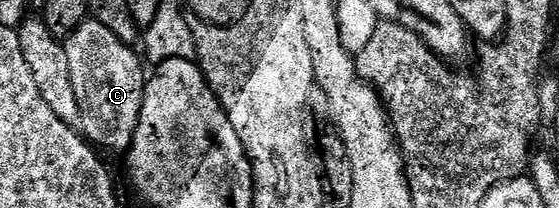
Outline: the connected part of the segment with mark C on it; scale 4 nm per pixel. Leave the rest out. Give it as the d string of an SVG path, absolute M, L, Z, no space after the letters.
M94 18L84 20L83 25L72 36L66 37L63 49L69 58L69 78L73 78L73 94L77 94L77 106L81 110L79 128L82 135L96 149L112 148L119 154L126 153L131 147L141 118L145 87L144 61L141 56L139 61L139 56L134 52L135 48L132 45L122 41L113 30L109 30L109 26L105 26L100 20Z

